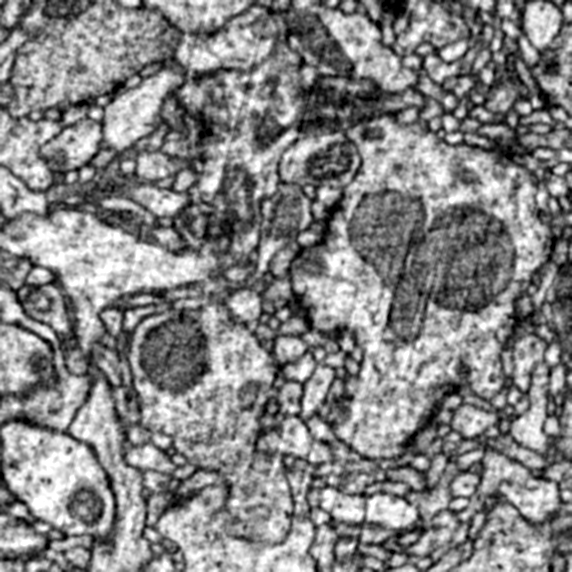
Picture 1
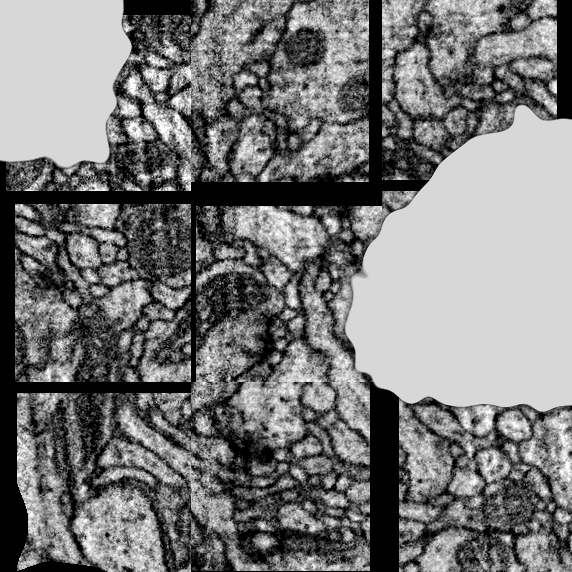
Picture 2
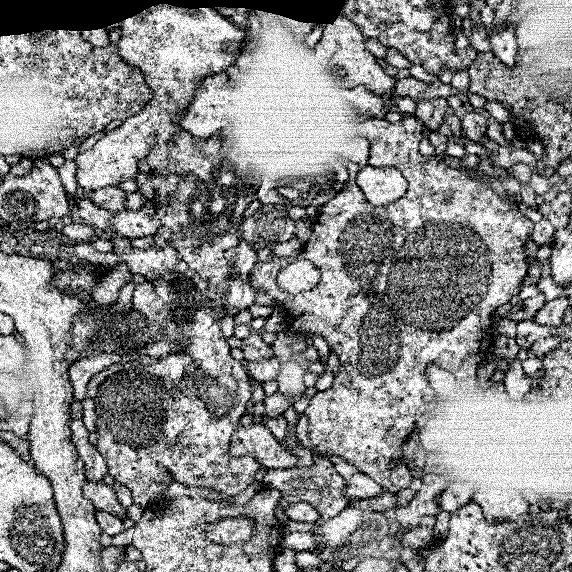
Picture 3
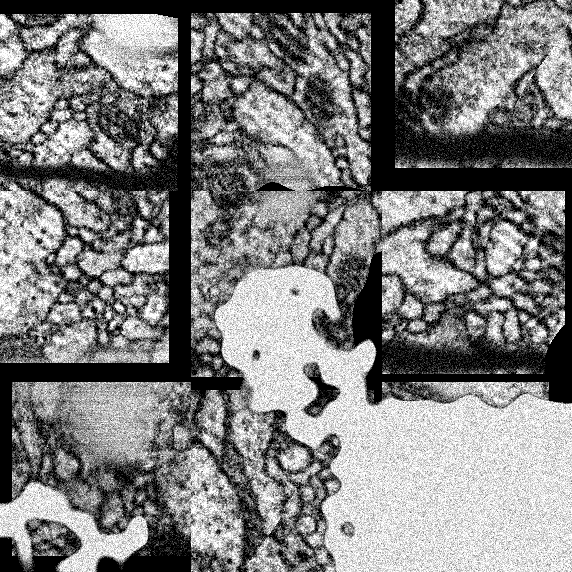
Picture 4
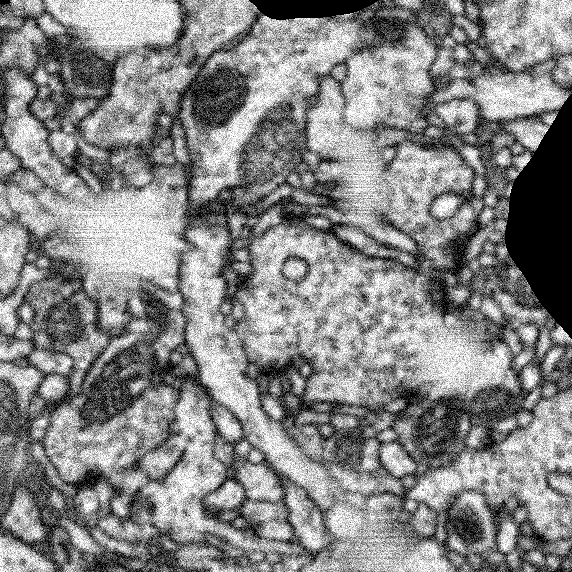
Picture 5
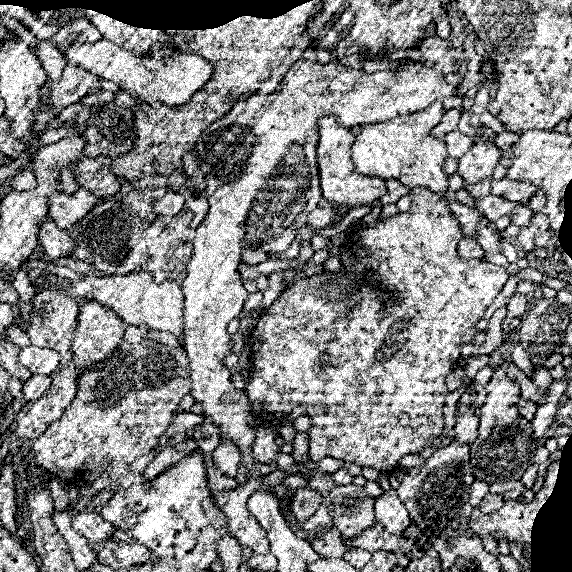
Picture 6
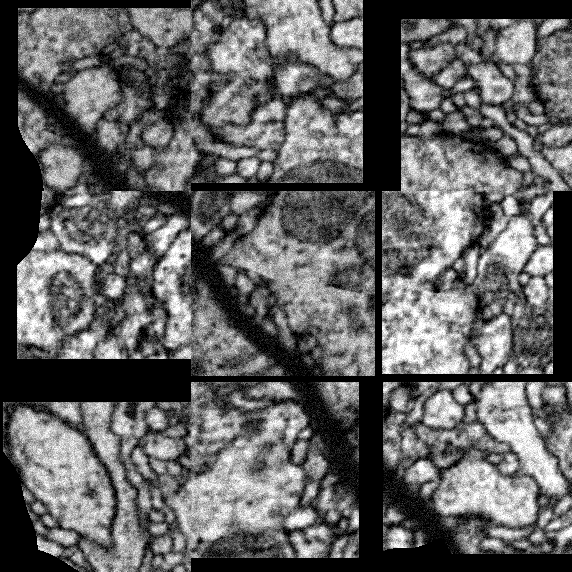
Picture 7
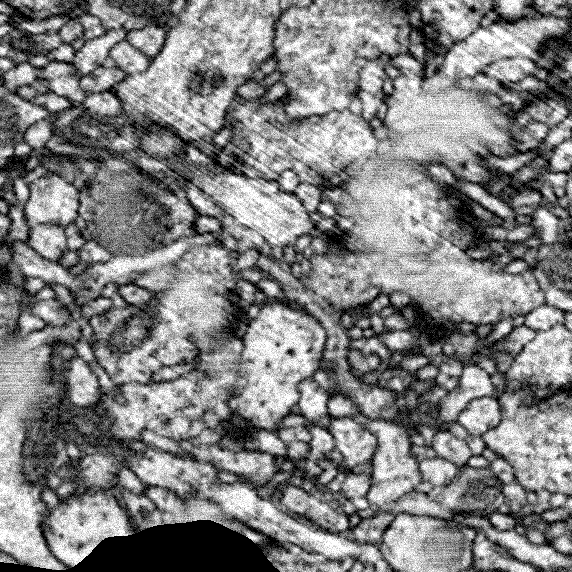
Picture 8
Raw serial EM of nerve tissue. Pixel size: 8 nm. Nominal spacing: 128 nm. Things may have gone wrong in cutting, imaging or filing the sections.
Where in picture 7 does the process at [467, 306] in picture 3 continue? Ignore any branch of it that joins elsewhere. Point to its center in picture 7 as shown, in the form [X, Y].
[356, 253]

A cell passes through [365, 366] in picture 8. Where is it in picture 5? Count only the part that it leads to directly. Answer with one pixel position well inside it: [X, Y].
[272, 405]

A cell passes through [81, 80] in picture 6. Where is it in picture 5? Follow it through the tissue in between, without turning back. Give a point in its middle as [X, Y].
[45, 110]

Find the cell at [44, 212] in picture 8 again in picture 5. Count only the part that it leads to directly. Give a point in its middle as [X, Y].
[1, 265]

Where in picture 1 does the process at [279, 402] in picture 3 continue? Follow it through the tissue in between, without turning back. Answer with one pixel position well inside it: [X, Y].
[289, 397]

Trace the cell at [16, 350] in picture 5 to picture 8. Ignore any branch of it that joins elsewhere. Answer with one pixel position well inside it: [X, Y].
[91, 253]

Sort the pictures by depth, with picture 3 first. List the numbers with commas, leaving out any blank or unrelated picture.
3, 1, 7, 4, 6, 5, 2, 8

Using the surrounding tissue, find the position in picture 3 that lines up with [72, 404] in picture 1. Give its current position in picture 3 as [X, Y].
[32, 451]

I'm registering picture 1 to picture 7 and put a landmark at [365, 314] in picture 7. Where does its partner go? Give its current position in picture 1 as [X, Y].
[397, 320]

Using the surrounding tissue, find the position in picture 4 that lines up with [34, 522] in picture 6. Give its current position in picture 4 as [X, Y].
[249, 463]

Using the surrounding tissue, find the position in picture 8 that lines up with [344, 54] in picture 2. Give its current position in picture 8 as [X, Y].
[331, 55]

